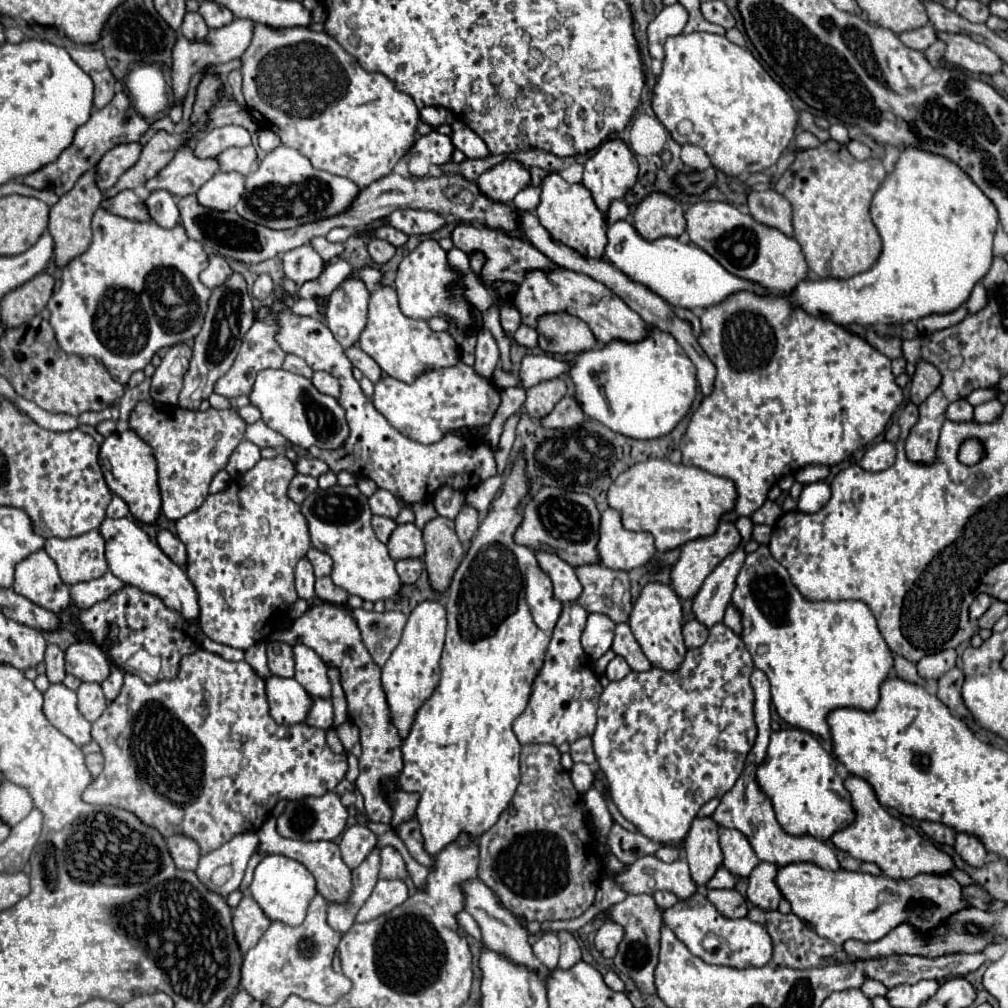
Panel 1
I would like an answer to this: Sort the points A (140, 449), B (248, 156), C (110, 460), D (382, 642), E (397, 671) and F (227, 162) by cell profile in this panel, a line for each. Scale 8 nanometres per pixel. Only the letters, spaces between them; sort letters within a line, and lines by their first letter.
A C
B F
D
E

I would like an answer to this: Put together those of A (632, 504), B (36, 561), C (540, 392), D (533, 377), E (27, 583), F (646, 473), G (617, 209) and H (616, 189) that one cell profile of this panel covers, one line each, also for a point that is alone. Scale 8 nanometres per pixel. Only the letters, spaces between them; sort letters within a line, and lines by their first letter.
A F
B E
C
D
G
H

